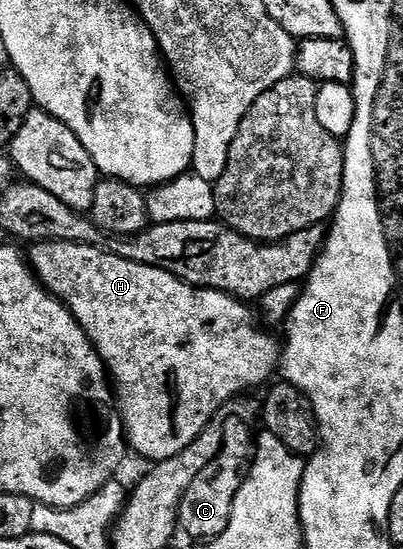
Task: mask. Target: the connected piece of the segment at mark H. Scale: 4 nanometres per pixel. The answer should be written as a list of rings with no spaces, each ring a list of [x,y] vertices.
[[[34,242],[28,247],[27,261],[42,286],[64,304],[75,316],[75,320],[83,328],[83,332],[97,349],[101,363],[111,379],[111,390],[115,395],[115,410],[121,420],[121,428],[125,432],[125,440],[130,451],[133,450],[149,464],[163,460],[171,460],[171,456],[179,456],[187,444],[194,442],[207,428],[209,423],[218,417],[217,409],[228,407],[229,403],[240,399],[244,390],[253,390],[256,386],[264,387],[269,377],[278,373],[281,364],[282,343],[272,338],[268,329],[259,325],[258,319],[248,310],[246,303],[239,298],[232,298],[218,290],[202,290],[199,286],[188,286],[183,280],[171,276],[171,272],[163,272],[159,268],[151,268],[147,264],[135,264],[131,260],[123,260],[119,255],[105,248],[71,244],[70,242]]]

